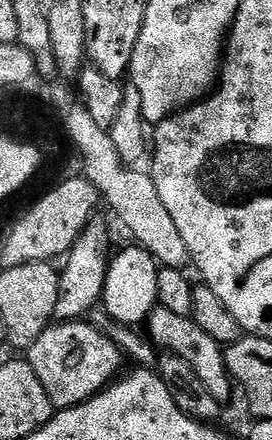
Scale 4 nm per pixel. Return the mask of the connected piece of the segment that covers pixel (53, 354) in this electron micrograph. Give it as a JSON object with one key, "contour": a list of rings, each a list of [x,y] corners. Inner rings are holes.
{"contour":[[[78,320],[48,326],[43,336],[39,336],[27,351],[27,361],[31,368],[35,368],[35,376],[39,376],[43,389],[47,396],[51,396],[51,404],[57,410],[69,410],[83,404],[100,394],[122,373],[120,348],[113,345],[96,325],[88,326],[87,323]]]}

